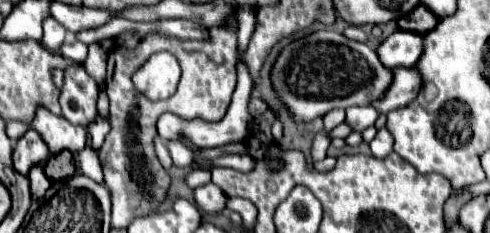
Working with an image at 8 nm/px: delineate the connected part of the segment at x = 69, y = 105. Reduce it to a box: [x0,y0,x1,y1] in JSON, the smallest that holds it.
[59,63,99,127]

